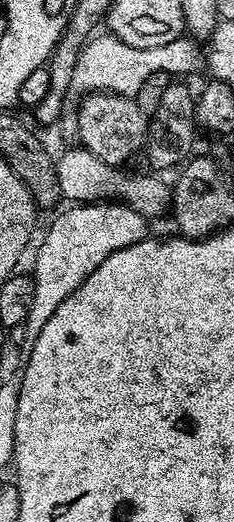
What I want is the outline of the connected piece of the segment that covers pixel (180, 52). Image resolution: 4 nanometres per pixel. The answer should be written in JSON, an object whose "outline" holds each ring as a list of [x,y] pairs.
{"outline":[[[96,34],[87,40],[83,51],[77,57],[70,90],[74,94],[75,92],[79,94],[79,97],[88,93],[110,93],[133,97],[137,89],[141,89],[141,85],[153,73],[164,71],[172,77],[187,77],[183,75],[189,74],[191,66],[195,63],[194,45],[196,44],[187,37],[169,41],[169,45],[157,45],[153,49],[133,49],[113,34],[102,34]]]}

